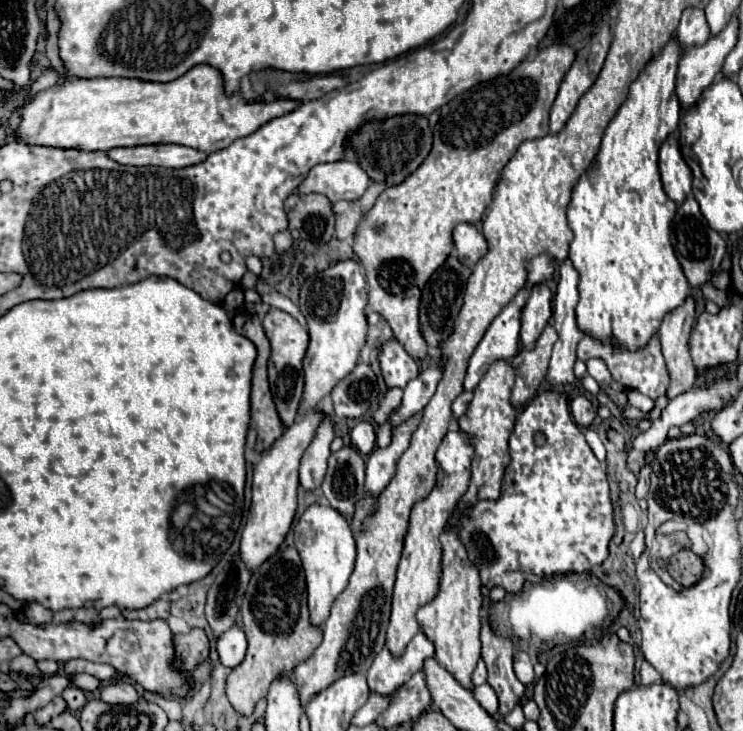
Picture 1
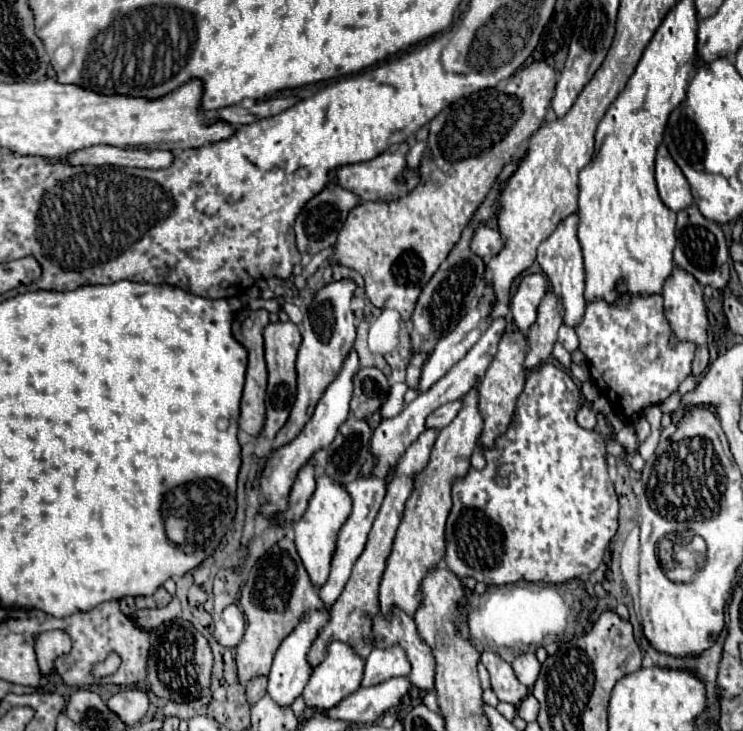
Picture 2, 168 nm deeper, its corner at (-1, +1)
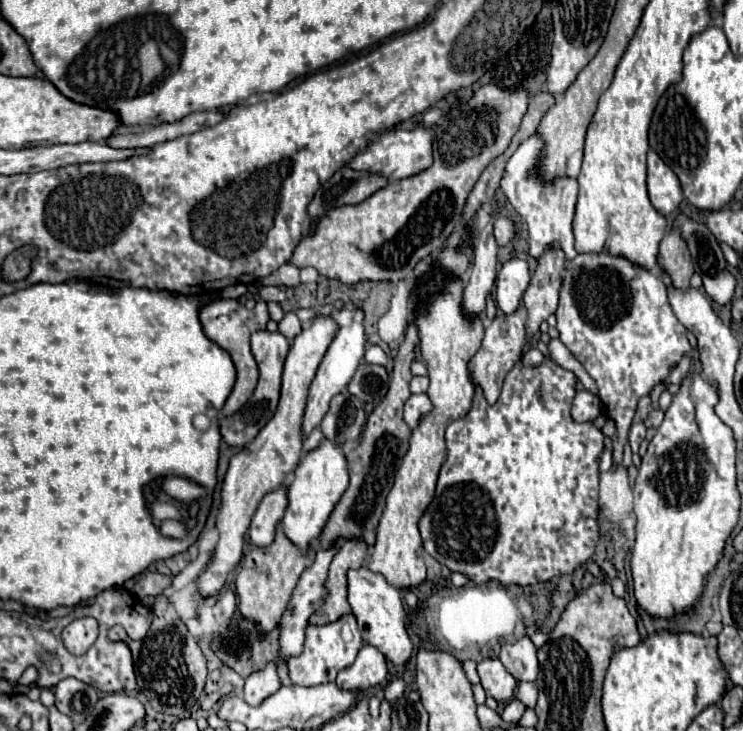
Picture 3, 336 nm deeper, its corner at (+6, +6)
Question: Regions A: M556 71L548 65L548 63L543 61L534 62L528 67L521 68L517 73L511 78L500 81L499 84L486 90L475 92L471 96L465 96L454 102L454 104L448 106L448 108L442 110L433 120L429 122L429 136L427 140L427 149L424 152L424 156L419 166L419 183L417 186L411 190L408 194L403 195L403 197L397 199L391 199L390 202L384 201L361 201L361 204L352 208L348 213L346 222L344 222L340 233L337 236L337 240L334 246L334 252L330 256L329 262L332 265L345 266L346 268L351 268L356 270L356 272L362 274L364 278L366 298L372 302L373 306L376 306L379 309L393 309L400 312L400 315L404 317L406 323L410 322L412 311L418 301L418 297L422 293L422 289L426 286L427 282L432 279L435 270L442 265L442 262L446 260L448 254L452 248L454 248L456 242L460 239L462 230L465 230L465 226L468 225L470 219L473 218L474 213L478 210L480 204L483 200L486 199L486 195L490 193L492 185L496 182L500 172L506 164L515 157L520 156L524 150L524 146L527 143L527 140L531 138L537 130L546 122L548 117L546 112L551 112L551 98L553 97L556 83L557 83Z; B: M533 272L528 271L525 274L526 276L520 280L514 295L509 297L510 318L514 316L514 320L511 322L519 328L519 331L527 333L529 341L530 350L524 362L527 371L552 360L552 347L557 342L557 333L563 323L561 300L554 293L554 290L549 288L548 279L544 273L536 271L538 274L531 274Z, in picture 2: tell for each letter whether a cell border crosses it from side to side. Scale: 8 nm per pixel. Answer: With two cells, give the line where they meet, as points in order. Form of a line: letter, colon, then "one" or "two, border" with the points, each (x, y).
A: one
B: two, border (548, 287), (539, 301), (536, 316), (527, 332)

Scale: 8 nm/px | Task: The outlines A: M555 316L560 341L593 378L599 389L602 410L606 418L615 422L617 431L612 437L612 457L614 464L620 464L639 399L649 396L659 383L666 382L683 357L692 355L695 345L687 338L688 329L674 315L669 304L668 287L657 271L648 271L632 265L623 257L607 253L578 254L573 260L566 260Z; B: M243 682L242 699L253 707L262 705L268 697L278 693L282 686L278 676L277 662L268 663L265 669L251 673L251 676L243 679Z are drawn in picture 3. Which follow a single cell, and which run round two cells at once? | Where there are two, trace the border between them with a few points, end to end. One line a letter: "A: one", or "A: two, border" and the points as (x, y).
A: one
B: one

